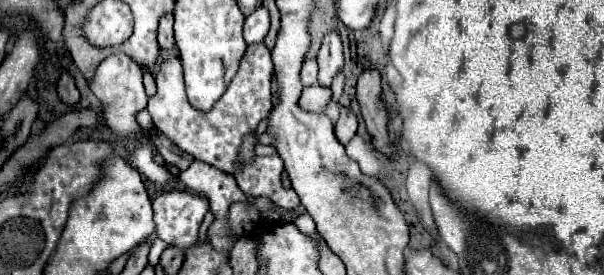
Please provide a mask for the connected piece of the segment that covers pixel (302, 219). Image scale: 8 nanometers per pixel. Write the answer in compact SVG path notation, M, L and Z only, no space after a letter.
M308 214L298 216L294 222L296 222L296 226L298 226L302 232L306 232L308 236L312 236L312 238L316 238L316 240L318 240L318 236L320 236L320 234L314 230L314 222L312 222L312 218L310 218Z

